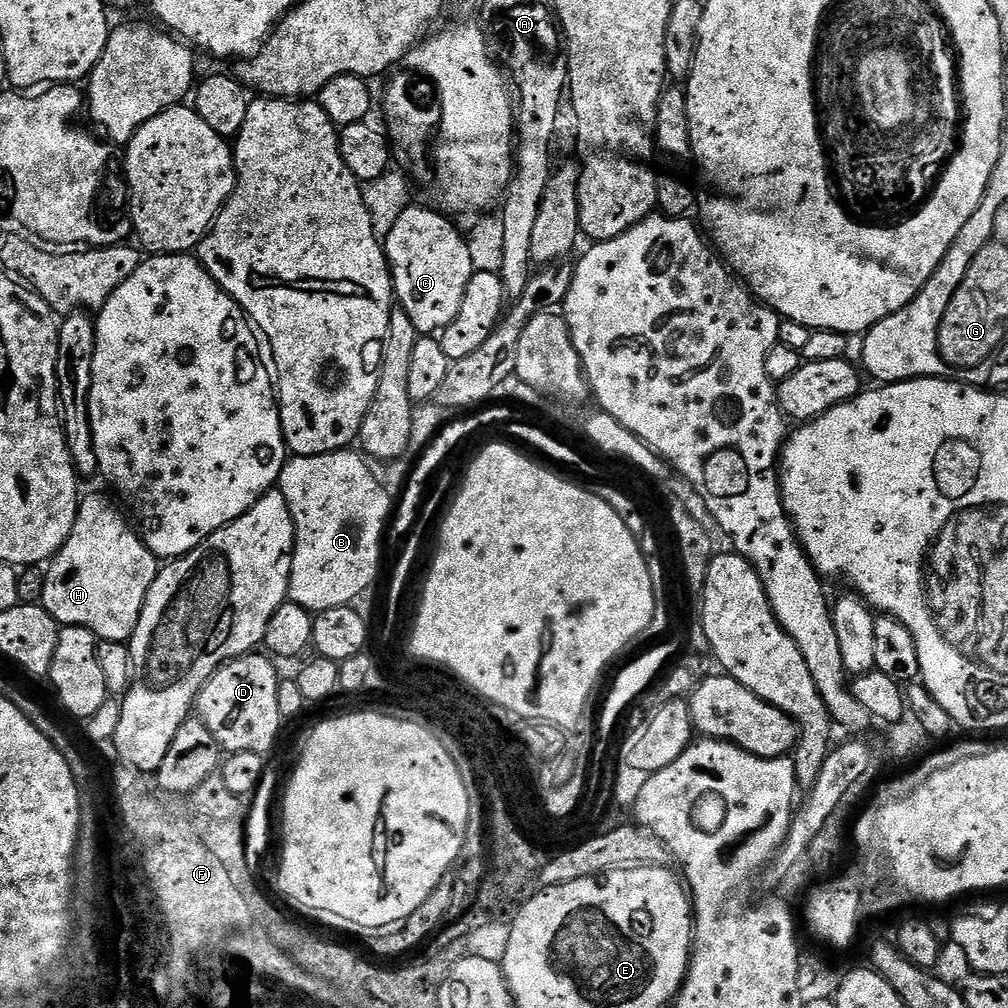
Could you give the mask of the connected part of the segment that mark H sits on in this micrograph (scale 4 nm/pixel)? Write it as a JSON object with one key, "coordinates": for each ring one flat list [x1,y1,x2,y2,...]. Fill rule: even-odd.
{"coordinates":[[85,495,80,501,80,509,76,511,76,521,70,530,70,538,66,538,66,542,52,557,47,565,48,573,44,576,44,600,42,606,56,620,57,625,67,626,70,624,82,625,84,628,89,628,100,640,109,640,110,642,118,642,123,644,131,641,134,630,138,626,138,618,142,614,142,606,146,602,146,594,150,590,150,586,154,582,158,571,158,558,153,554,147,545,144,544,141,533,137,531,131,523,130,525,124,521,124,516,107,500,104,496,88,496]]}

